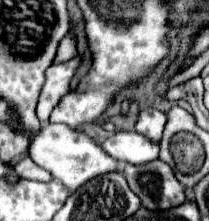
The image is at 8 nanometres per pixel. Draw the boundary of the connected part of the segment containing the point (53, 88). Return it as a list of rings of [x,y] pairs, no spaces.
[[[72,58],[70,62],[58,64],[58,66],[50,66],[46,70],[46,84],[42,88],[42,94],[38,98],[38,108],[36,108],[36,116],[42,124],[48,122],[52,110],[56,108],[56,104],[60,102],[62,96],[66,96],[70,92],[70,80],[74,76],[74,72],[78,70],[80,60]]]

